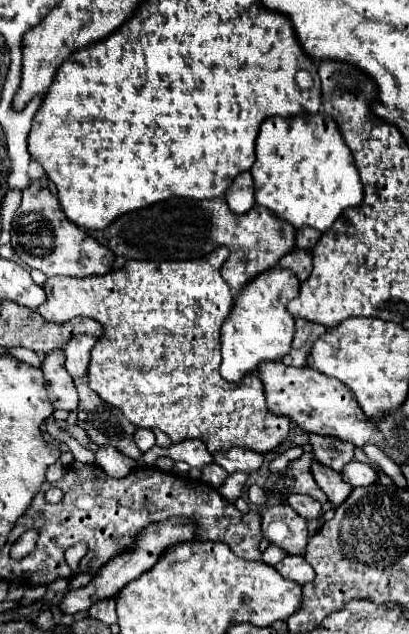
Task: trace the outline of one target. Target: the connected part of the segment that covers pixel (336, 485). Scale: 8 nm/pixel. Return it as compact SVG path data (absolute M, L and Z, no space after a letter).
M317 462L311 464L311 470L313 470L315 482L319 484L319 488L327 494L327 498L329 498L333 504L341 504L341 502L351 494L353 486L345 484L339 472L327 470L327 466L319 466Z

